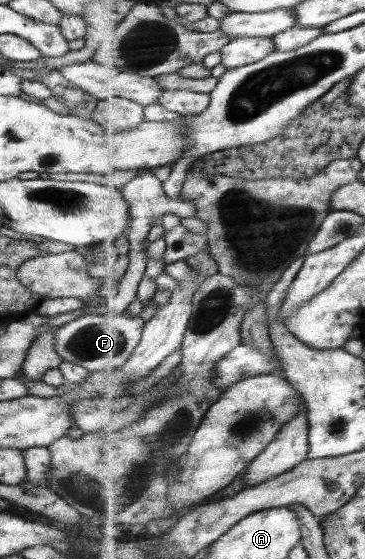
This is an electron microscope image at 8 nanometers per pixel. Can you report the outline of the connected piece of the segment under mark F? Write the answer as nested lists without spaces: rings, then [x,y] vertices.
[[[95,311],[83,314],[58,327],[54,334],[54,349],[63,362],[81,366],[87,372],[119,370],[130,360],[142,342],[146,320],[123,315],[99,315]]]

